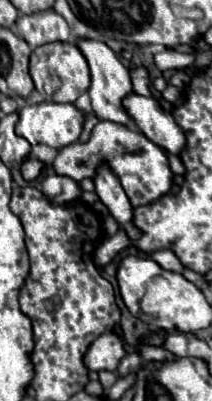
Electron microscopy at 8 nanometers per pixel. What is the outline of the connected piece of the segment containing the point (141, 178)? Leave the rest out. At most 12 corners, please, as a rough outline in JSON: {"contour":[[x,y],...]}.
{"contour":[[99,122],[51,168],[75,182],[107,164],[133,206],[159,200],[173,172],[137,128]]}

